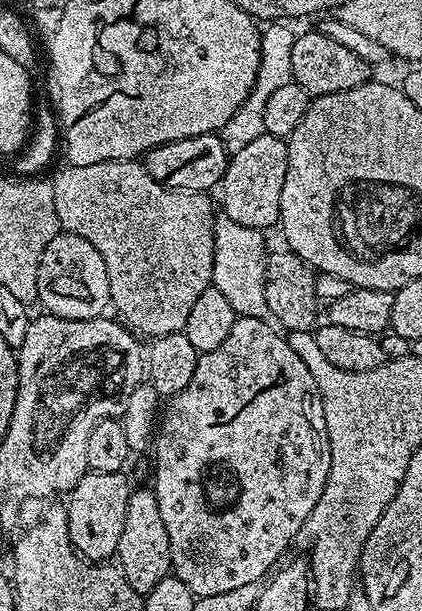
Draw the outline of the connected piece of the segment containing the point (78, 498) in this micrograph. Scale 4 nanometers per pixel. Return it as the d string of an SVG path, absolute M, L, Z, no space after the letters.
M86 471L83 478L67 493L67 500L64 504L67 513L67 529L74 547L84 558L90 561L109 561L116 556L119 536L123 534L123 521L127 521L127 501L131 484L128 474L116 471L115 473L99 473L98 471Z

